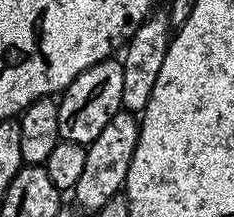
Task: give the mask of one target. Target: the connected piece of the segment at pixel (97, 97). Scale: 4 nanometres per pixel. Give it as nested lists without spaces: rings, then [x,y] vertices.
[[[110,57],[103,62],[93,64],[93,68],[81,72],[81,76],[77,76],[77,80],[73,80],[67,85],[66,90],[62,91],[61,97],[58,99],[57,128],[62,141],[86,147],[93,140],[97,140],[97,136],[104,130],[105,124],[109,124],[109,120],[113,120],[115,113],[123,105],[121,100],[122,71],[122,61]]]

